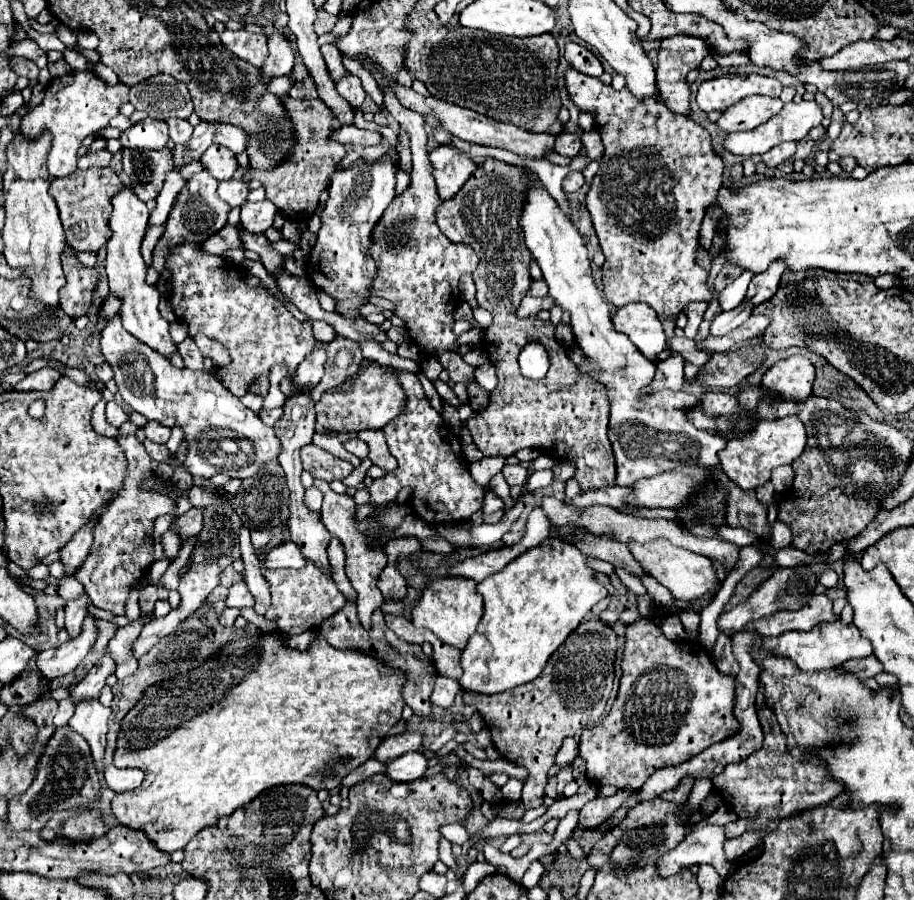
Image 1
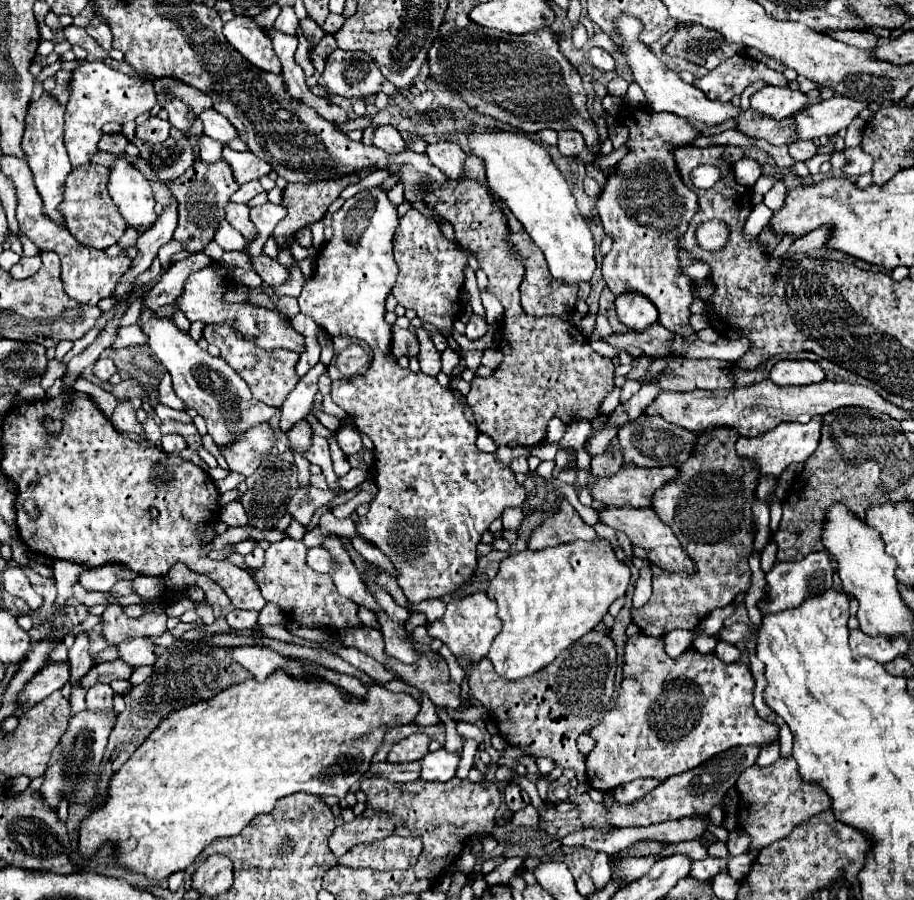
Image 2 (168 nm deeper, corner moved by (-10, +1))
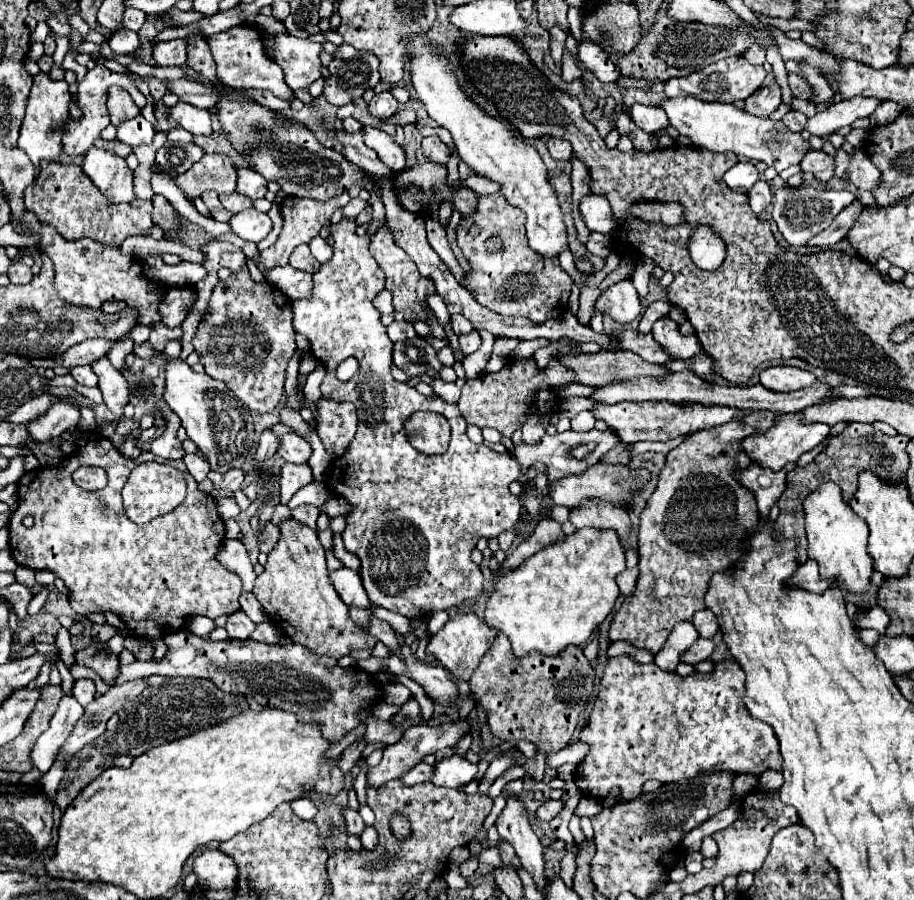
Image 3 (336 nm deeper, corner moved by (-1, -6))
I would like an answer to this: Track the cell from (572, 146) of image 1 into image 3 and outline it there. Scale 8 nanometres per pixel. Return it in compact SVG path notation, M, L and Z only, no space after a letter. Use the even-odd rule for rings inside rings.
M549 138L547 148L555 160L571 160L573 148L565 138Z

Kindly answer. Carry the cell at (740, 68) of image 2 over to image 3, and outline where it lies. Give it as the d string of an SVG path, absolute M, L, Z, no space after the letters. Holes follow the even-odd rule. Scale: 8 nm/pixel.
M729 56L729 58L723 58L711 66L705 66L703 70L697 70L689 76L683 76L683 78L669 78L665 82L665 94L669 98L675 98L675 96L697 96L699 100L705 100L705 102L735 102L735 100L745 100L749 98L751 94L755 94L763 80L765 80L767 72L763 66L753 66L745 56Z

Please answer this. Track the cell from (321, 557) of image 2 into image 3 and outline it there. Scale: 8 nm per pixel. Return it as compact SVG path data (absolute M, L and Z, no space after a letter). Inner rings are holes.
M349 568L335 570L335 572L331 572L331 580L333 580L333 586L339 592L341 600L347 606L355 606L355 608L369 610L369 612L373 610L371 600L367 598L367 594L363 590L363 584L361 584L361 578L355 570L349 570Z

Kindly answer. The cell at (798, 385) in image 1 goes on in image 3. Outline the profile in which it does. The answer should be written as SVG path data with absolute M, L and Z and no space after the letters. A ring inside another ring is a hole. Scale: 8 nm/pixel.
M773 366L773 368L767 368L761 372L761 384L773 392L801 390L805 386L811 386L811 382L815 382L815 376L801 368Z

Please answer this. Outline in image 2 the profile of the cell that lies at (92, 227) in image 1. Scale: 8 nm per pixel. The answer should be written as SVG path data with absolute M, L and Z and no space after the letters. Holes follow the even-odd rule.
M88 163L84 167L72 169L64 183L64 201L60 203L60 211L66 217L66 229L82 245L94 247L94 249L106 249L114 245L126 231L124 219L108 195L108 175L110 175L110 169L98 163Z

